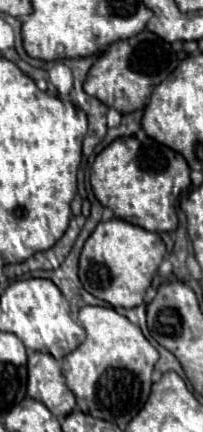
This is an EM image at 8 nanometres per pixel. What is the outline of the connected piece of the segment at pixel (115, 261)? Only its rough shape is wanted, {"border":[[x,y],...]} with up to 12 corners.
{"border":[[117,218],[81,250],[79,280],[113,308],[143,304],[165,244]]}

